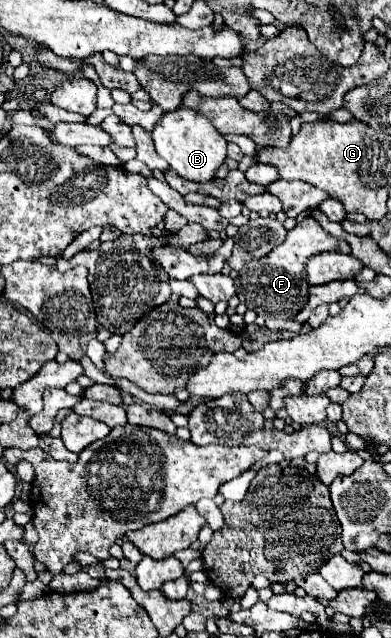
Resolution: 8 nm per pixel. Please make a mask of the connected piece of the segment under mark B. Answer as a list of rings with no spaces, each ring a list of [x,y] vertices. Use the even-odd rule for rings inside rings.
[[[180,107],[172,113],[164,113],[162,121],[156,125],[156,129],[152,131],[154,137],[154,145],[158,155],[186,181],[204,185],[210,183],[216,177],[216,171],[220,169],[220,165],[226,159],[226,141],[224,137],[206,123],[204,117],[200,117],[200,113],[194,113],[192,109]]]

